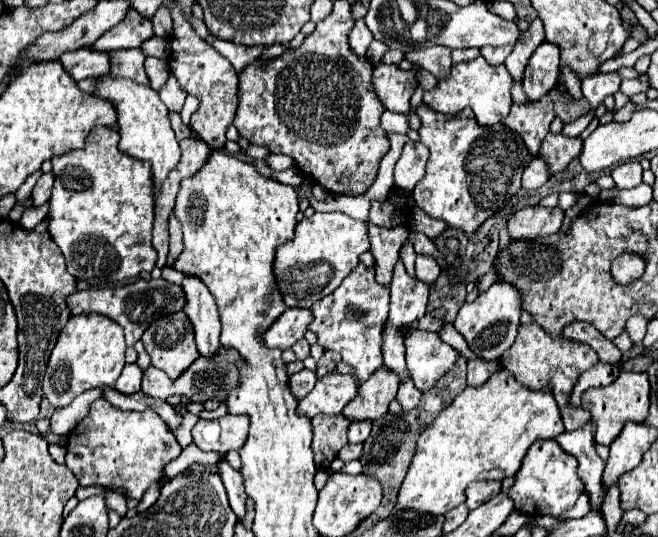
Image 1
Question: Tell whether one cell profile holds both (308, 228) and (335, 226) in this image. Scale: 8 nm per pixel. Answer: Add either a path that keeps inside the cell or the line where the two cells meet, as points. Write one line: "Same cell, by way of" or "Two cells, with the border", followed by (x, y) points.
Same cell, by way of (322, 225)

